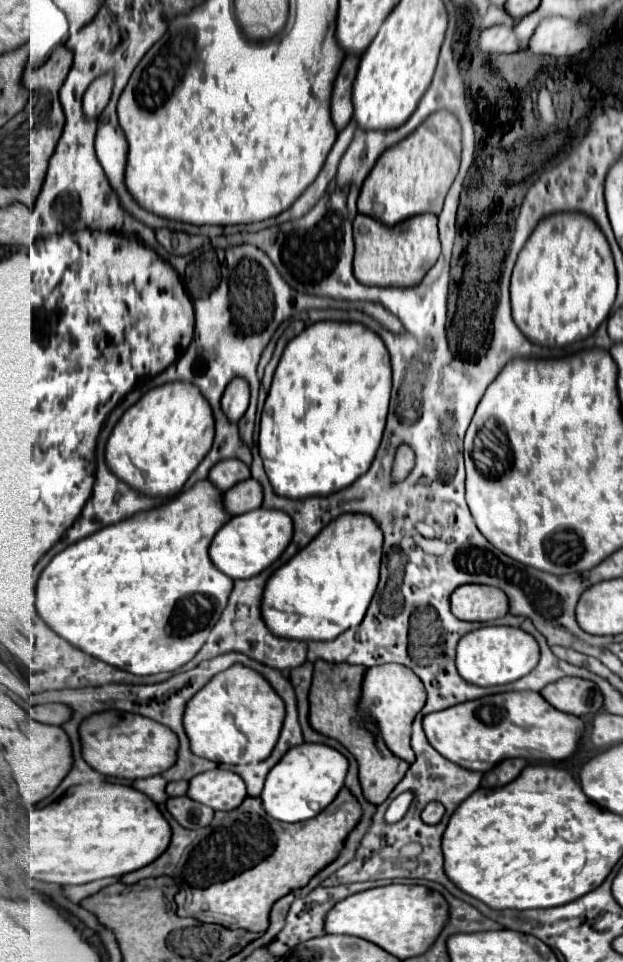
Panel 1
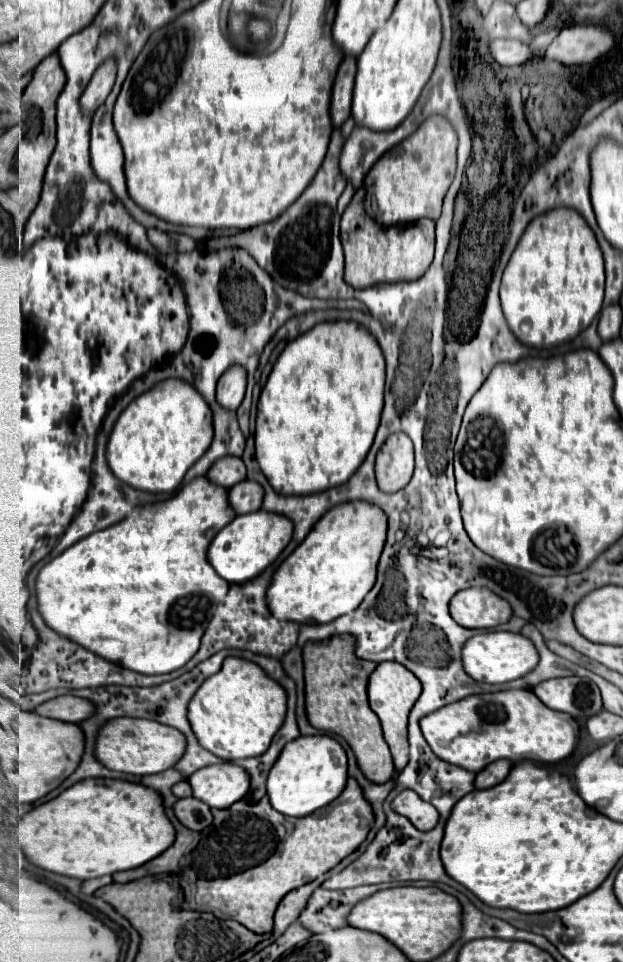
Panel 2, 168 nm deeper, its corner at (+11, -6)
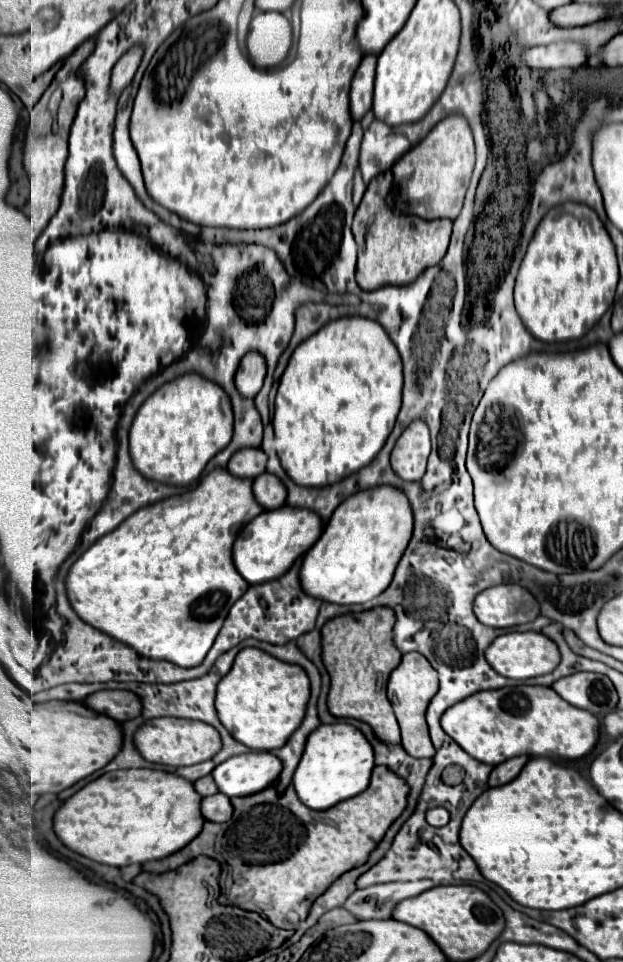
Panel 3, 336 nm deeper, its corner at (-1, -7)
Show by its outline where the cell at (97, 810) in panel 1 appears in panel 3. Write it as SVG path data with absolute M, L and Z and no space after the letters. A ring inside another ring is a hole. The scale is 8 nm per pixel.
M150 768L114 770L92 780L60 806L54 816L54 832L68 848L96 862L120 868L128 864L144 864L178 852L202 832L206 820L200 812L200 800L202 796L192 788L192 782L174 776L172 772Z

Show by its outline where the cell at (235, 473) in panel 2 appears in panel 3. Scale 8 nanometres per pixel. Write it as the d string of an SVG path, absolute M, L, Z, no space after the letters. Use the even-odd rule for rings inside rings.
M242 448L230 458L228 470L238 478L256 478L266 472L266 460L268 456L262 448Z

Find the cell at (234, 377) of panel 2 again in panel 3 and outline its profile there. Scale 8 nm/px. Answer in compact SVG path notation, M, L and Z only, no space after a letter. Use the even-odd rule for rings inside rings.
M248 352L242 362L240 368L236 372L236 388L242 396L246 398L254 398L264 382L266 376L266 360L264 356L260 356L260 352Z

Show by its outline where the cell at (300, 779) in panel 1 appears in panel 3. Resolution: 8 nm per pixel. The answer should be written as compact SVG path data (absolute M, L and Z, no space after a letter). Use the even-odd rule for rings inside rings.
M346 722L320 724L306 742L304 756L294 772L294 788L308 808L326 810L364 792L370 784L372 768L374 748L356 726Z

